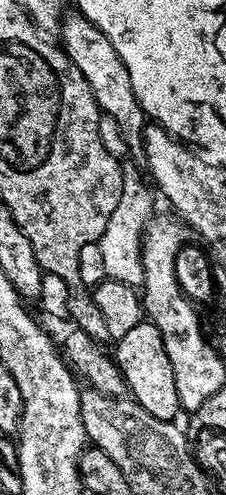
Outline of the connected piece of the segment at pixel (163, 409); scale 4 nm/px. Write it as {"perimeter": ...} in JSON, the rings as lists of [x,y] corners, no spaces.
{"perimeter":[[[145,321],[134,325],[134,329],[126,333],[126,337],[115,340],[114,358],[124,375],[131,398],[138,405],[142,405],[142,409],[146,409],[150,417],[172,421],[177,418],[176,414],[181,414],[178,389],[174,386],[174,369],[170,365],[170,357],[166,357],[162,337],[152,322]]]}

